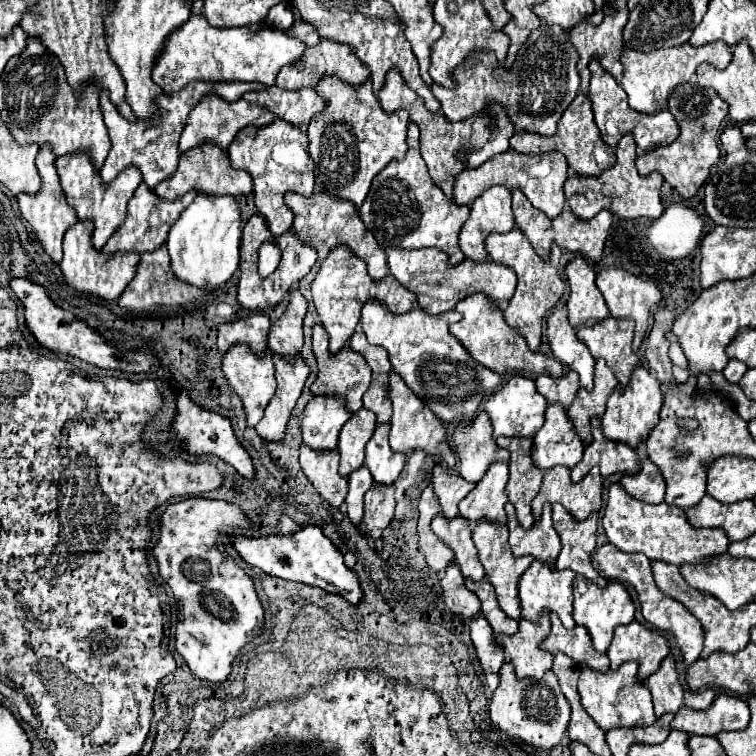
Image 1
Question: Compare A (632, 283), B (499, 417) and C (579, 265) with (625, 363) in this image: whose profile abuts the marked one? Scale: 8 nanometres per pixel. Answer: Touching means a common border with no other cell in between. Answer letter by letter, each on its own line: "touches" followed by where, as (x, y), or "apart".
A: touches (633, 330)
B: apart
C: touches (595, 322)

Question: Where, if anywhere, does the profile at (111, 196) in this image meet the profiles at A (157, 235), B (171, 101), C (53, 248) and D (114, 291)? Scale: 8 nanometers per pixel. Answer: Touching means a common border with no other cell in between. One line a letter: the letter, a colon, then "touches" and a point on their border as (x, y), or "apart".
A: touches (125, 214)
B: touches (119, 173)
C: touches (63, 189)
D: touches (92, 233)

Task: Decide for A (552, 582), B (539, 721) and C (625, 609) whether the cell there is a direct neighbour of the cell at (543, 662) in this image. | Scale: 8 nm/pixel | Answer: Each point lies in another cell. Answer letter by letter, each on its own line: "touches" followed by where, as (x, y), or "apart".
A: touches (538, 617)
B: touches (524, 677)
C: apart

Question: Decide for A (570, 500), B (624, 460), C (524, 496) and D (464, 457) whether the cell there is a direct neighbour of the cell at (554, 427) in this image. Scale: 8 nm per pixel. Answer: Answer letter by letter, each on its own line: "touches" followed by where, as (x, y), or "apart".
A: touches (557, 465)
B: touches (581, 457)
C: touches (533, 458)
D: apart

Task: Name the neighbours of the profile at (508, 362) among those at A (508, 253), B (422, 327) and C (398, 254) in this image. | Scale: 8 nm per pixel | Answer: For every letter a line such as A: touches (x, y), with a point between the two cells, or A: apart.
A: touches (519, 333)
B: touches (465, 346)
C: touches (479, 292)

